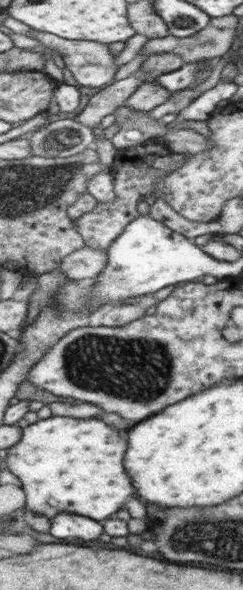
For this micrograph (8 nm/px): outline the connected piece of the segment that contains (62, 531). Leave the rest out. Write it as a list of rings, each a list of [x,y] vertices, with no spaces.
[[[74,513],[54,514],[49,521],[48,533],[58,539],[90,541],[90,539],[98,539],[99,535],[104,532],[100,529],[102,525],[96,521],[82,515],[74,515]]]

